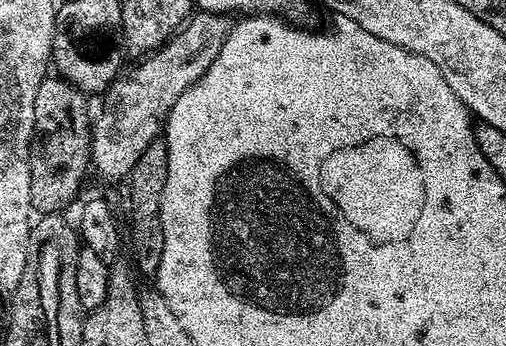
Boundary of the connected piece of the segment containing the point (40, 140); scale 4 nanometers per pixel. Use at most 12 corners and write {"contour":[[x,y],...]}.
{"contour":[[49,75],[34,99],[30,195],[59,214],[90,173],[89,98]]}

